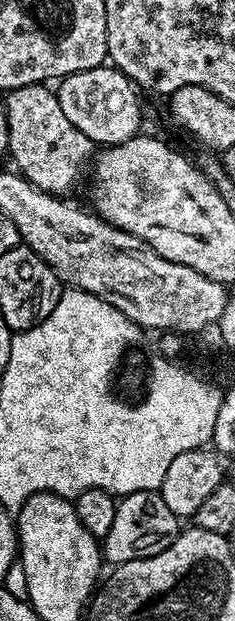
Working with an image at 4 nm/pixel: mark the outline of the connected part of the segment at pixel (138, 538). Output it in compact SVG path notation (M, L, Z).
M140 490L117 501L116 518L112 522L112 530L101 541L100 547L107 561L117 566L124 562L152 558L160 554L160 550L168 550L171 542L180 531L180 518L172 510L168 510L168 502L164 502L161 491L149 492Z

